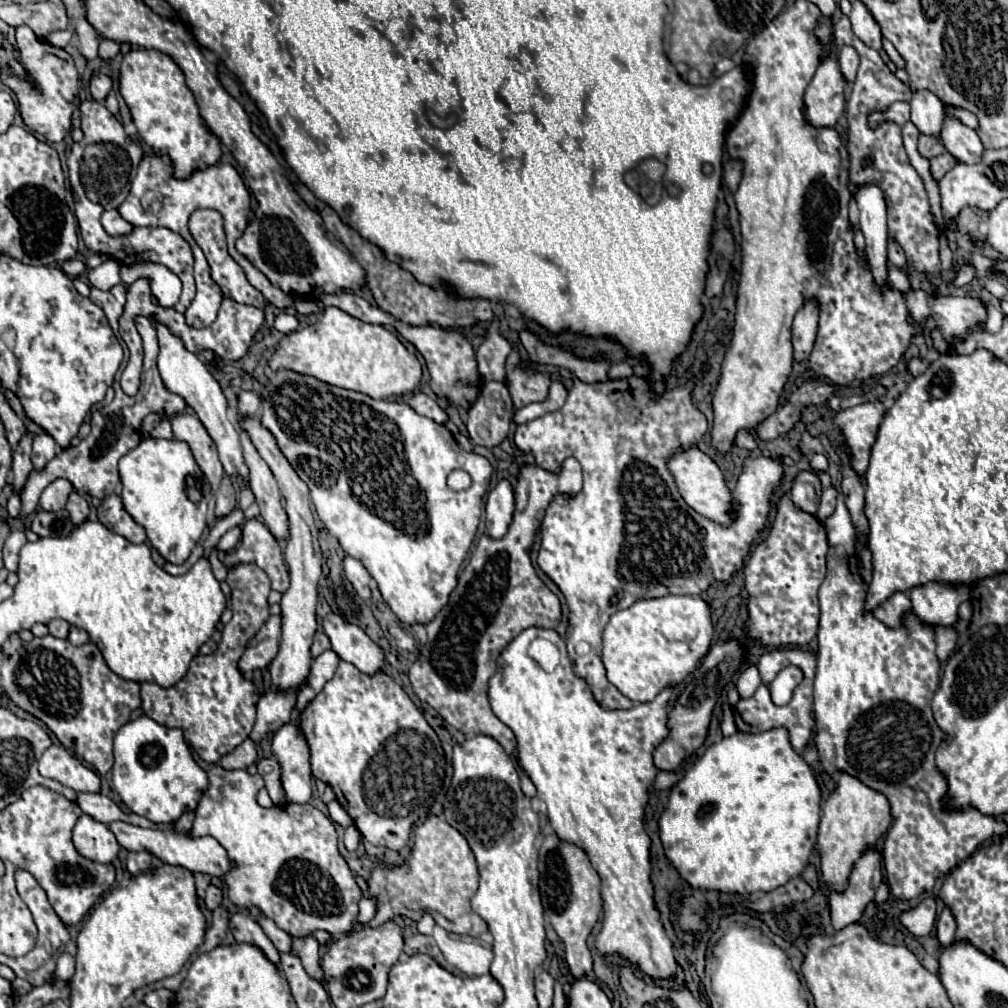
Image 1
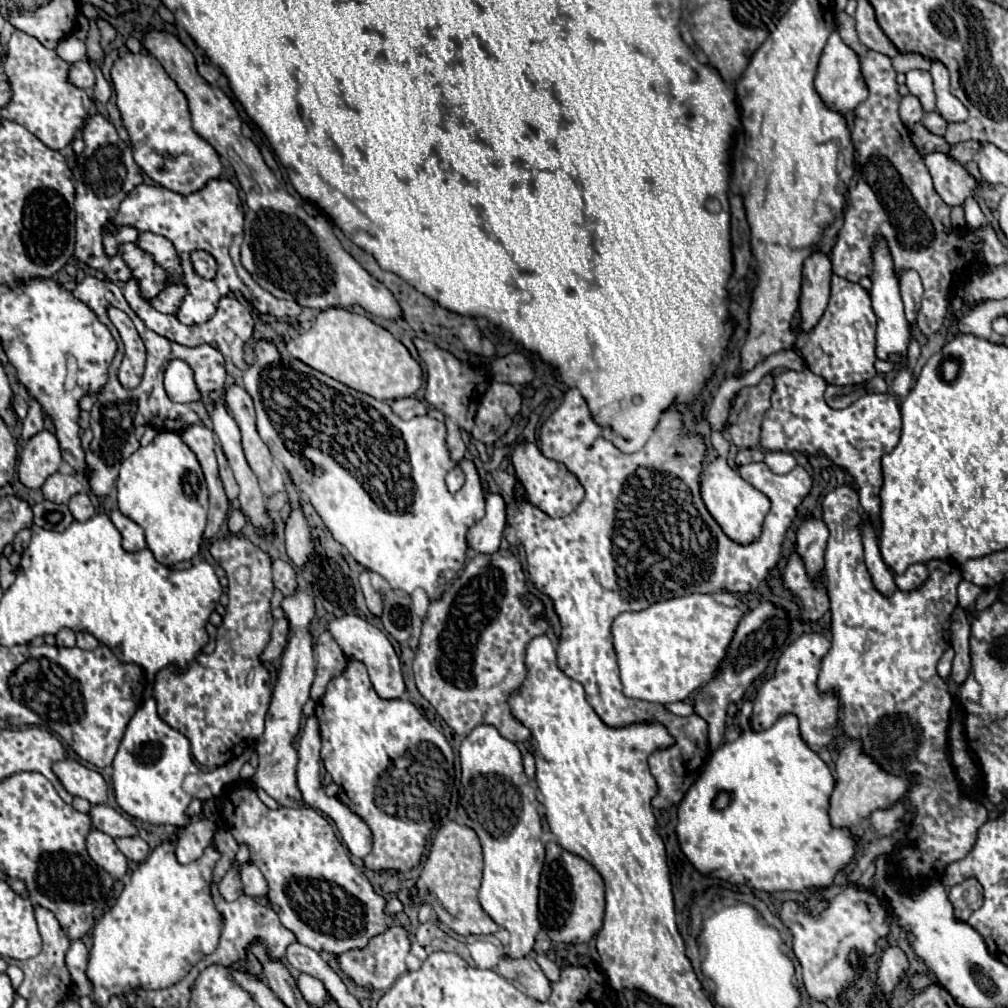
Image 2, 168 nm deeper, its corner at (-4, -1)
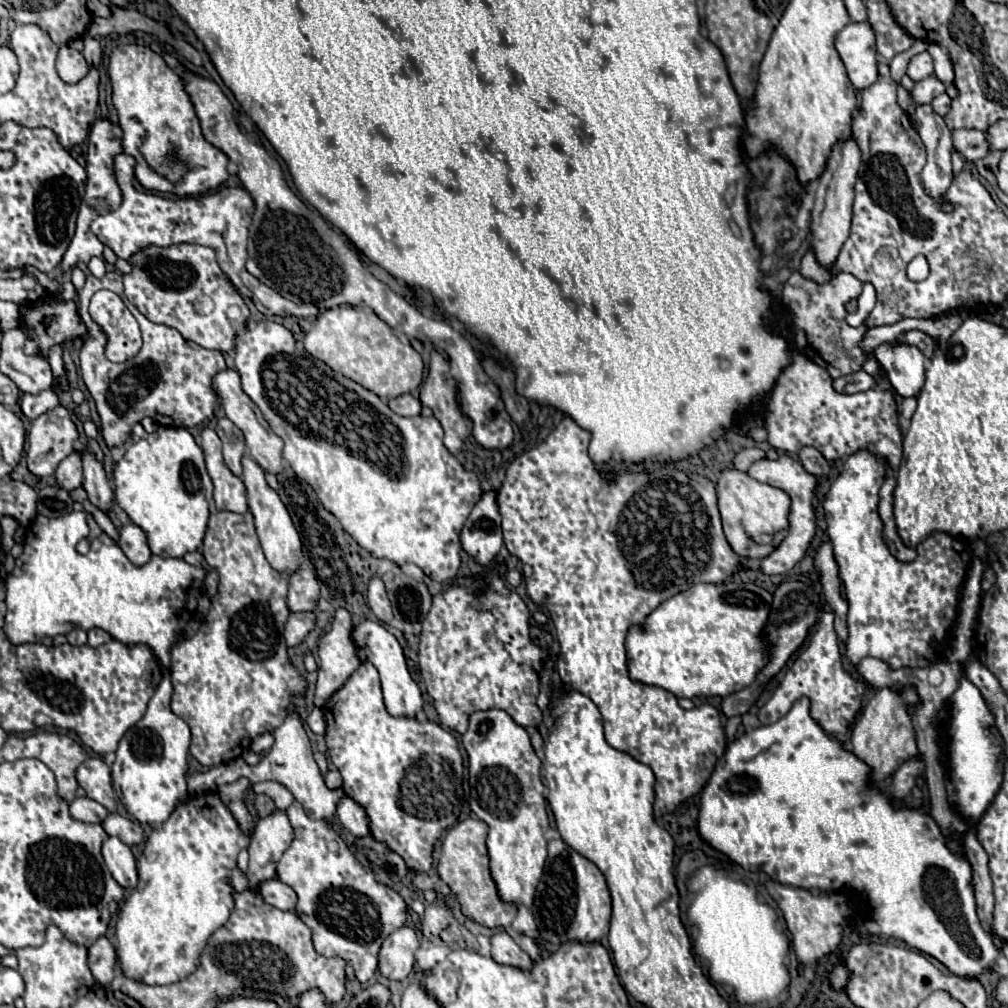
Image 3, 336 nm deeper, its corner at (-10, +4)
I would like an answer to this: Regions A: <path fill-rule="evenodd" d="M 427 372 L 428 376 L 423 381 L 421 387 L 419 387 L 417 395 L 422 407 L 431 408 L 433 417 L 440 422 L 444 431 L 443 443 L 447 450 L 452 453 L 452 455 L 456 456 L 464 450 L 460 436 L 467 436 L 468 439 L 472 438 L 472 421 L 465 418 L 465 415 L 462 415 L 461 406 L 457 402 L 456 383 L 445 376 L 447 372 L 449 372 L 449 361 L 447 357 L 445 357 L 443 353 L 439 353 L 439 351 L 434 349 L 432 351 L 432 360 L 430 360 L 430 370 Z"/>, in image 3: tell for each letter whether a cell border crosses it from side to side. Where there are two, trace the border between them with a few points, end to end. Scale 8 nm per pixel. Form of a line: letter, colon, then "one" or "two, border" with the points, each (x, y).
A: one

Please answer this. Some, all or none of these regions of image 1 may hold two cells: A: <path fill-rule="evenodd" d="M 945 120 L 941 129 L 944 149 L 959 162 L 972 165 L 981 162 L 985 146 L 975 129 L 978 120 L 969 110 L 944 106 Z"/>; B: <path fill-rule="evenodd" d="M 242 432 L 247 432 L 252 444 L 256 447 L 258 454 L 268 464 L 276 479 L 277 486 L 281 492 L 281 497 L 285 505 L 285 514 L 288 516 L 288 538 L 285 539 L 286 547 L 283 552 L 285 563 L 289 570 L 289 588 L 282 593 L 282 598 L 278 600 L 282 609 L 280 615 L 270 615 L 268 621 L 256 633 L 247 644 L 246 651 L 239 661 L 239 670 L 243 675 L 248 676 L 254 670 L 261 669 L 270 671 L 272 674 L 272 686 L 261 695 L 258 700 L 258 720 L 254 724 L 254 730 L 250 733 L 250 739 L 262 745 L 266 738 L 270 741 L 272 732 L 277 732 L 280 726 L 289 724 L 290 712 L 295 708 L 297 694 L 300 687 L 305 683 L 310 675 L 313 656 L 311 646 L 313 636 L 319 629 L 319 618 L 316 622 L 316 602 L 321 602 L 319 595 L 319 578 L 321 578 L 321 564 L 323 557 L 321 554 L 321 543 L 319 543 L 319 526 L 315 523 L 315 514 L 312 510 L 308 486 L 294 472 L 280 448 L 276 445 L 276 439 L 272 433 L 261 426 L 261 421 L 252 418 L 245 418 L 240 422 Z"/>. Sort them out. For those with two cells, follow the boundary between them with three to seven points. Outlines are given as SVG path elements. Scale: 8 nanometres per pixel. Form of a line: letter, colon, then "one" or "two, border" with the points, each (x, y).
A: two, border (945, 118), (954, 118), (974, 129)
B: two, border (280, 615), (278, 648), (267, 668)

